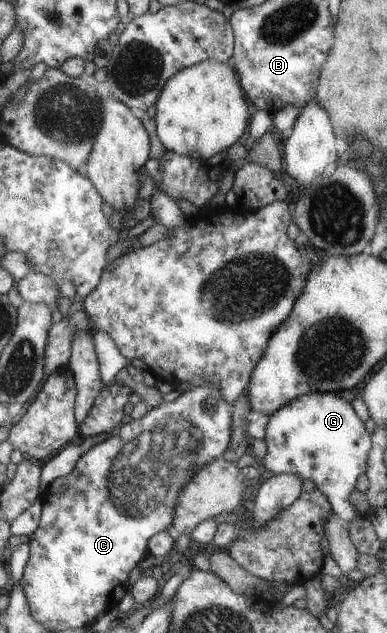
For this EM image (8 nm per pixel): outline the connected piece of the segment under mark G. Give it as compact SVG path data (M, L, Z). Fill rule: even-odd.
M309 392L283 404L265 424L266 454L259 461L270 474L290 473L311 480L330 503L331 510L344 524L358 516L349 496L356 479L368 468L371 434L350 406L337 393Z

